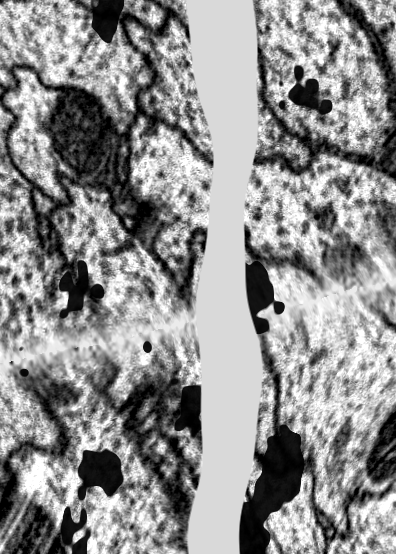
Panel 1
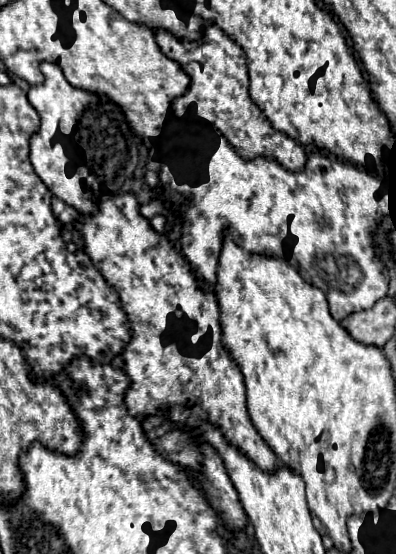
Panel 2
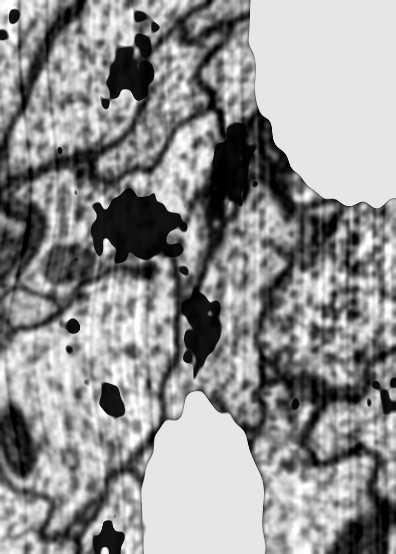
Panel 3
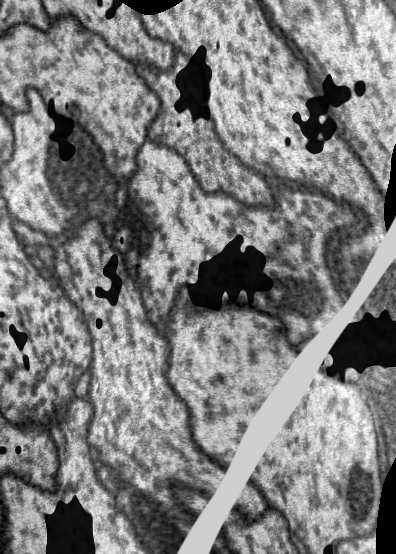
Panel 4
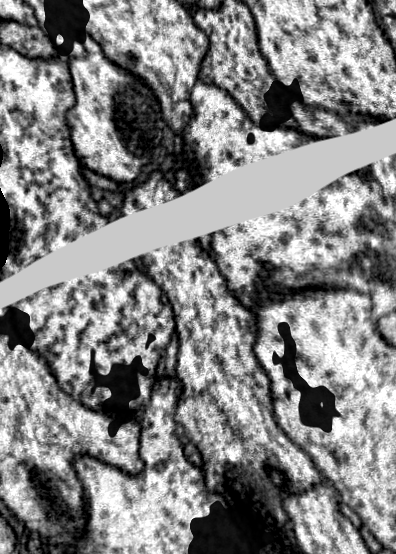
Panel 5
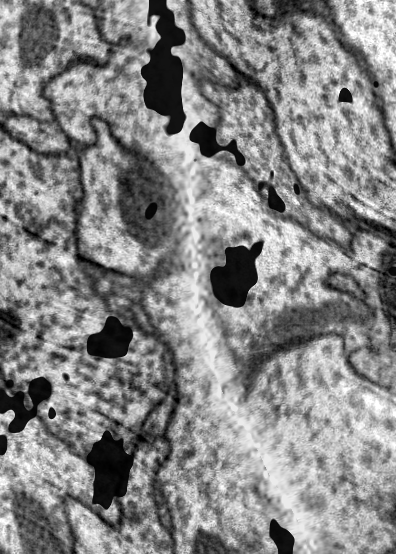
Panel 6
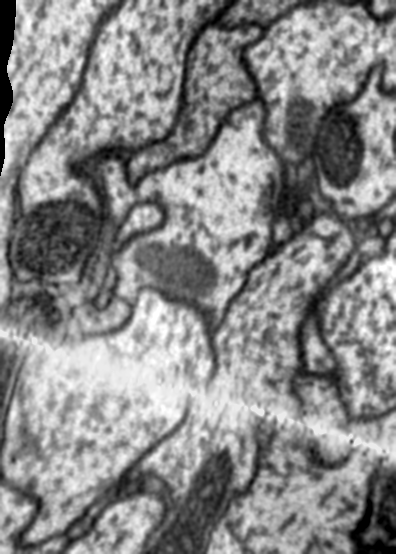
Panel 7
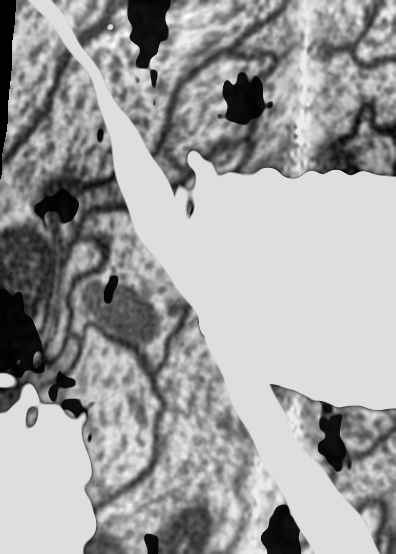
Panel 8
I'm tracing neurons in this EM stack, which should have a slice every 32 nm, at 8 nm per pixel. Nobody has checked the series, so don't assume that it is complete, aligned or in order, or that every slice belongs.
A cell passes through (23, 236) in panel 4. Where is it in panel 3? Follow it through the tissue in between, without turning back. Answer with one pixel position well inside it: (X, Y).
(322, 213)

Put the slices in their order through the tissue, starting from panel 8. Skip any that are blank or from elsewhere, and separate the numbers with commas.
8, 7, 6, 5, 4, 3, 2, 1

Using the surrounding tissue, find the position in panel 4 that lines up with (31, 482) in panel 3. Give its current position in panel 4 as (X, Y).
(351, 526)

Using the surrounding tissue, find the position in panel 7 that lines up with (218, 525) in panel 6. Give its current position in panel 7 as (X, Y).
(211, 444)

